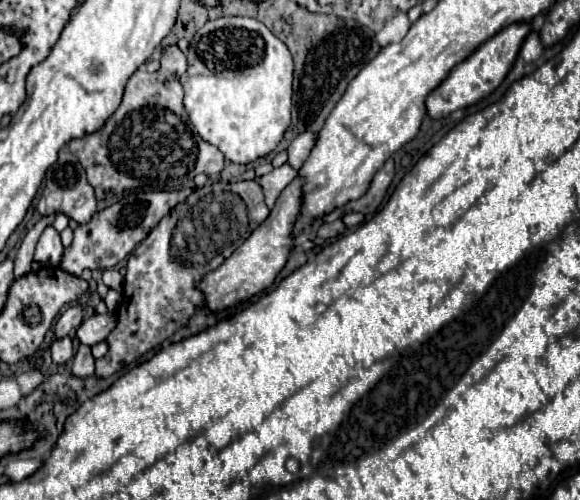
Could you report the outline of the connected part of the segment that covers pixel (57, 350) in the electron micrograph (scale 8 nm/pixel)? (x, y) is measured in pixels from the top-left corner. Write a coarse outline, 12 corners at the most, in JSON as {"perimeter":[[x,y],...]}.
{"perimeter":[[69,337],[51,345],[53,363],[67,363],[73,357]]}

